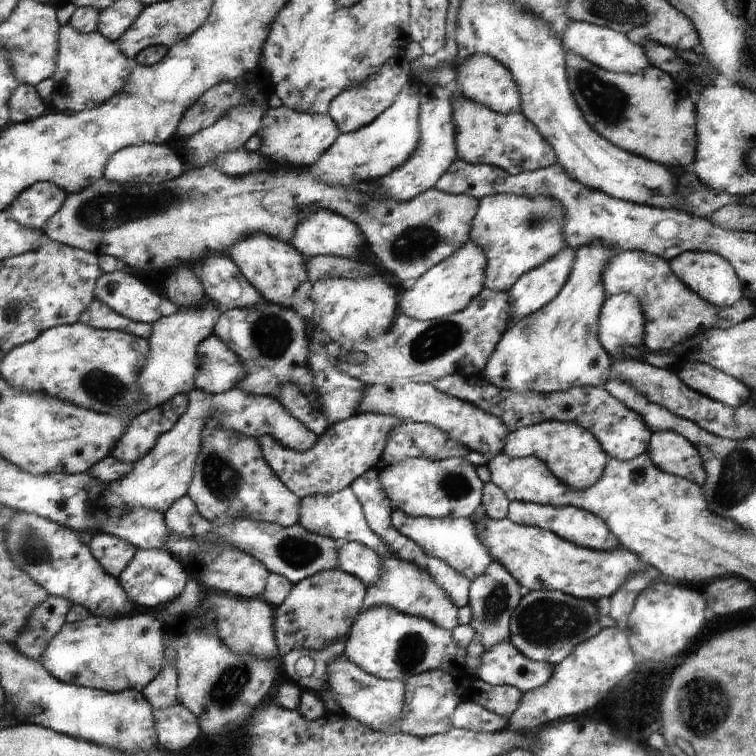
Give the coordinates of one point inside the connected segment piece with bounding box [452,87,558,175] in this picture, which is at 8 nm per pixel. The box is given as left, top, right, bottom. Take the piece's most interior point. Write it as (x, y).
(510, 141)

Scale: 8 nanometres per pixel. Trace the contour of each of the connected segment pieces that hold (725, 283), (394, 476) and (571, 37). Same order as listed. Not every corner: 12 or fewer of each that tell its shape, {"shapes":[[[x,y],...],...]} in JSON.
{"shapes":[[[686,251],[670,261],[675,275],[716,306],[746,296],[727,257]],[[464,457],[379,470],[392,510],[471,518],[484,483]],[[582,21],[562,32],[562,46],[615,73],[652,67],[625,33]]]}

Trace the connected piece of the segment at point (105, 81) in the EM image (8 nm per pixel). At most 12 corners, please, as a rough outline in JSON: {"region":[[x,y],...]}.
{"region":[[59,27],[50,101],[77,113],[118,96],[132,74],[117,42]]}

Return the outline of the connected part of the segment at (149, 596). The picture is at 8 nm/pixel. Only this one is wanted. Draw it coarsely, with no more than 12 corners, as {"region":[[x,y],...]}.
{"region":[[139,549],[117,579],[153,611],[180,596],[184,567],[168,551]]}

